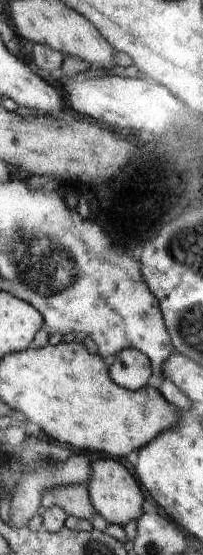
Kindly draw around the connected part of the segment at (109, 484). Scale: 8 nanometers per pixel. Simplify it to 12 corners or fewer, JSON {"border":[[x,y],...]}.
{"border":[[115,459],[91,462],[97,514],[125,527],[143,514],[143,493]]}

